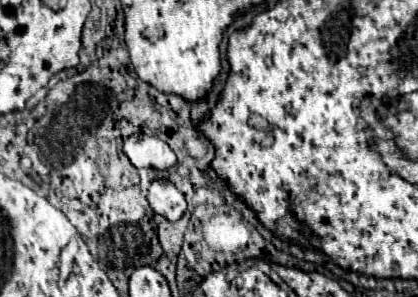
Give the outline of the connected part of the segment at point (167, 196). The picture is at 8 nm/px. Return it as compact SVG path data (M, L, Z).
M157 178L151 182L149 192L147 192L147 200L149 200L149 206L157 214L165 216L171 222L179 220L185 214L183 194L173 184L169 184L169 180L165 180L165 178Z

